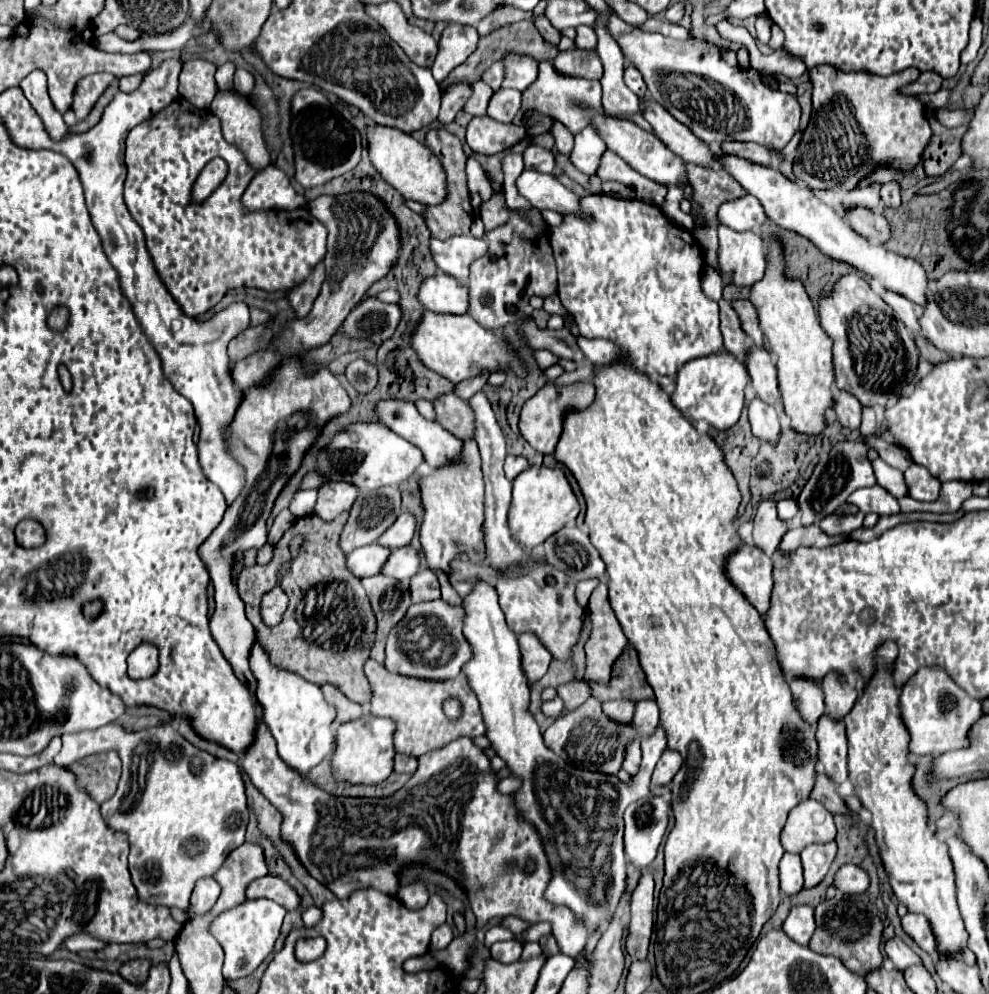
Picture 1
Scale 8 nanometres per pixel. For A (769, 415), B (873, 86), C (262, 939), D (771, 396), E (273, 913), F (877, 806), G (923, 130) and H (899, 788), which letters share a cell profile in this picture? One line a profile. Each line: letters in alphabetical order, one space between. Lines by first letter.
A
B G
C E
D
F H

